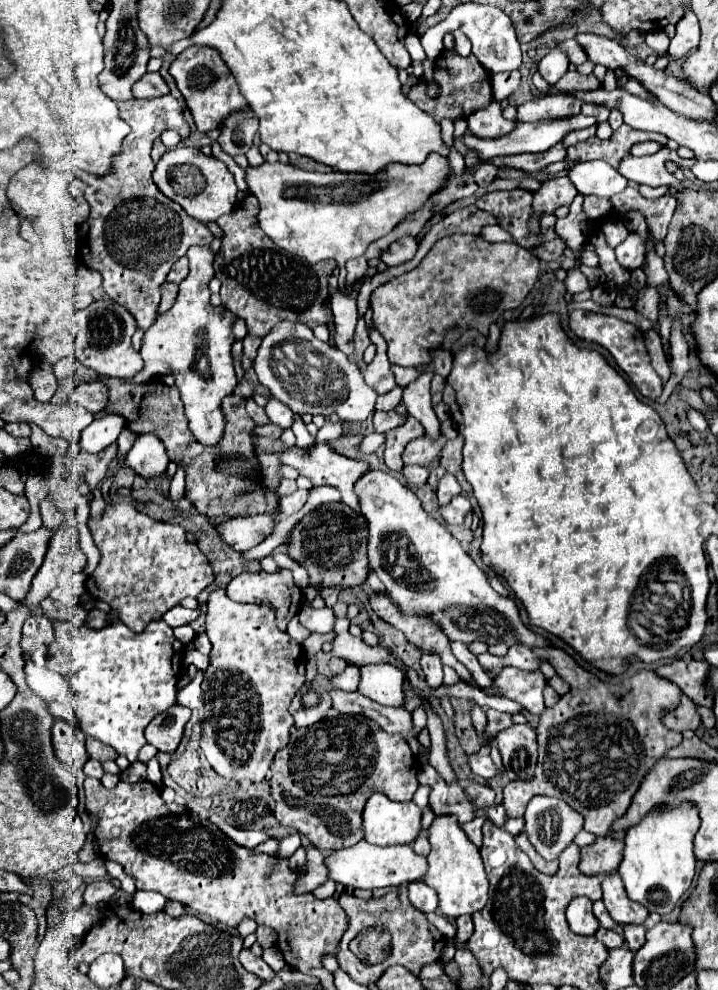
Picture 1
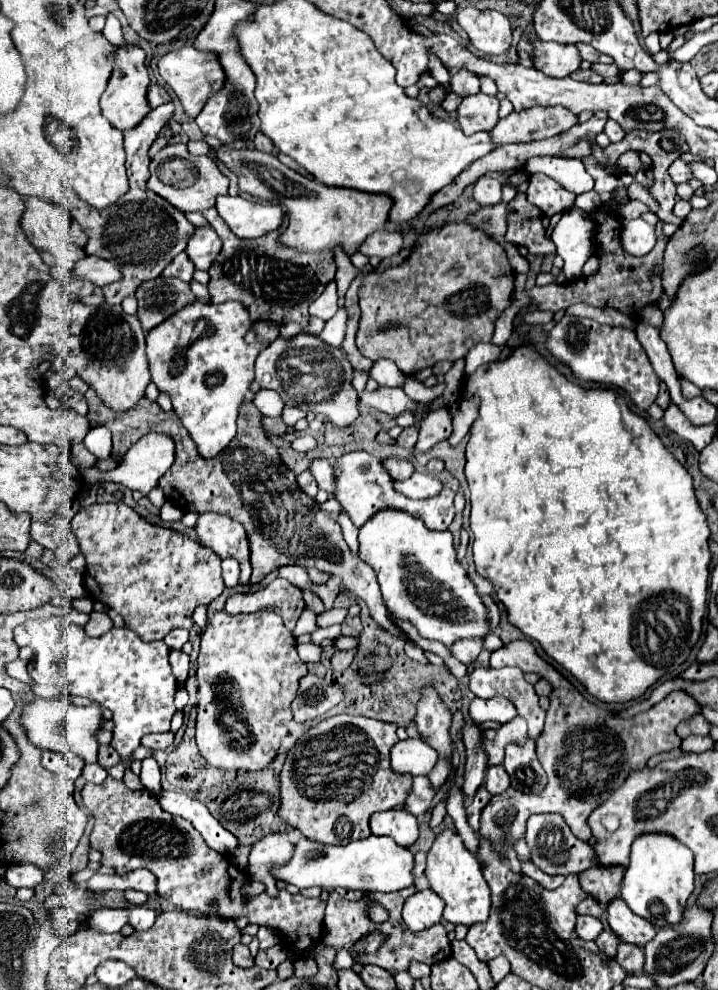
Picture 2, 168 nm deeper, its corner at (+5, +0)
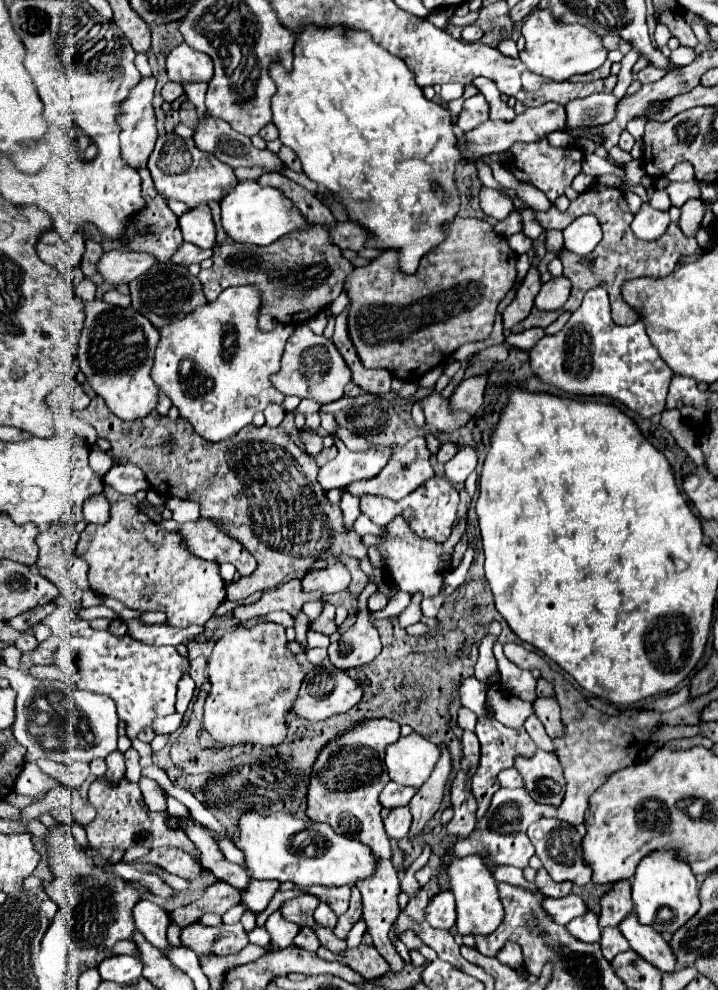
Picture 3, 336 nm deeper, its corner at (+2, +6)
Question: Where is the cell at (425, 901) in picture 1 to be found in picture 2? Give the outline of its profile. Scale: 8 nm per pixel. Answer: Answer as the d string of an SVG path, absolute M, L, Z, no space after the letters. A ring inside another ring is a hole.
M422 890L422 892L412 894L404 902L402 918L406 926L416 932L416 930L424 930L426 926L440 922L442 910L444 910L442 898L438 898L438 894L434 894L432 890Z

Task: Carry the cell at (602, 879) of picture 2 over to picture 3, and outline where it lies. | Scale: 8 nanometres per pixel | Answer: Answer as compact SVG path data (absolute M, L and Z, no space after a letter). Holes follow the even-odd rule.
M621 882L613 884L613 890L607 892L601 900L601 916L599 916L599 926L617 926L625 920L625 916L633 914L633 902L631 902L631 884Z

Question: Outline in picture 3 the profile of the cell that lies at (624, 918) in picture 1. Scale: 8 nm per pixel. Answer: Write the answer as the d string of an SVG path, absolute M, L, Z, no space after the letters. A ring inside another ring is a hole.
M635 914L627 916L621 922L619 930L627 938L631 950L637 952L643 960L647 960L649 964L653 964L655 968L659 968L661 972L667 972L667 974L677 970L677 958L675 958L669 942L665 942L659 932L653 932L653 928L637 924Z

